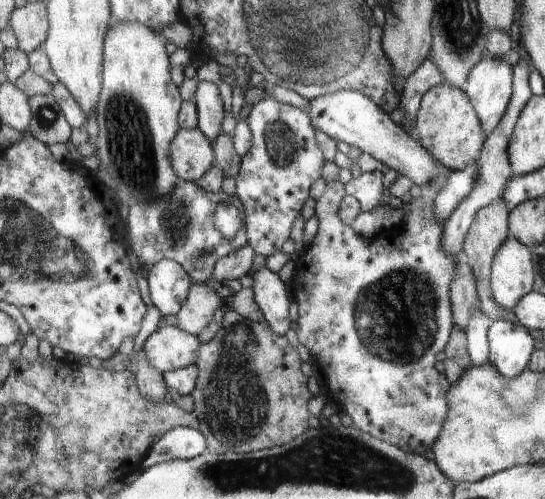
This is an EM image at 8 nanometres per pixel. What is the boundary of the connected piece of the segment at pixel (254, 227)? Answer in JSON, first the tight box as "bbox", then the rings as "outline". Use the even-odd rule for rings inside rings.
{"bbox":[237,96,324,258],"outline":[[[273,96],[254,103],[246,122],[252,132],[252,148],[241,157],[237,195],[244,207],[247,244],[256,255],[267,258],[281,252],[282,244],[288,240],[290,226],[308,198],[310,184],[316,178],[322,178],[324,154],[308,113],[280,103]]]}

